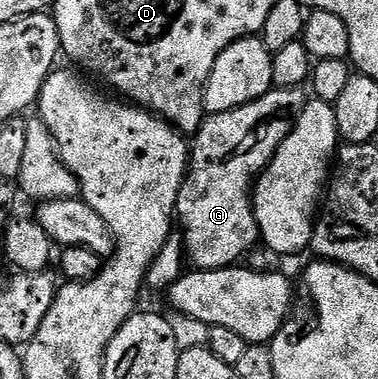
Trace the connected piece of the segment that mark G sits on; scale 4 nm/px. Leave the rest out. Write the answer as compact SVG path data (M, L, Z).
M273 88L257 101L233 112L204 117L189 150L187 174L175 205L178 225L180 222L184 230L181 241L194 269L234 266L242 254L250 255L256 249L260 237L253 187L306 108L309 98L303 93L302 89Z

